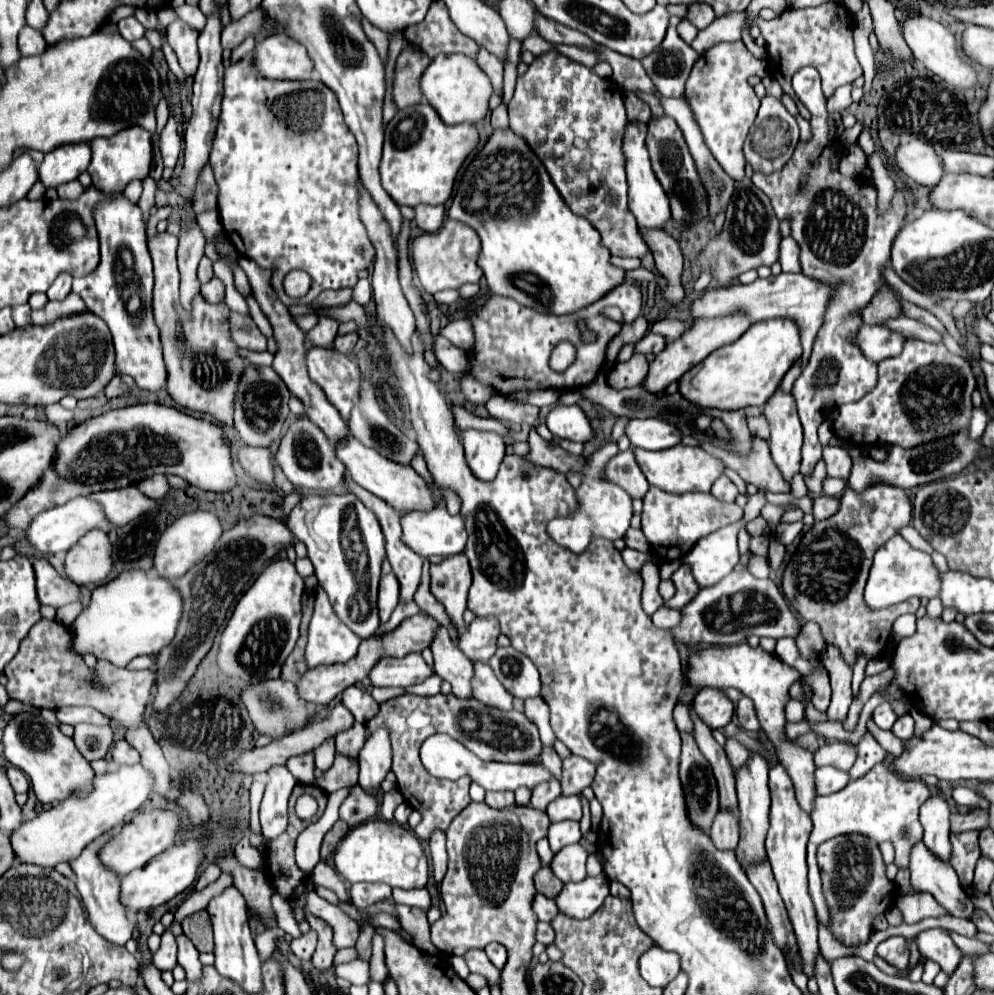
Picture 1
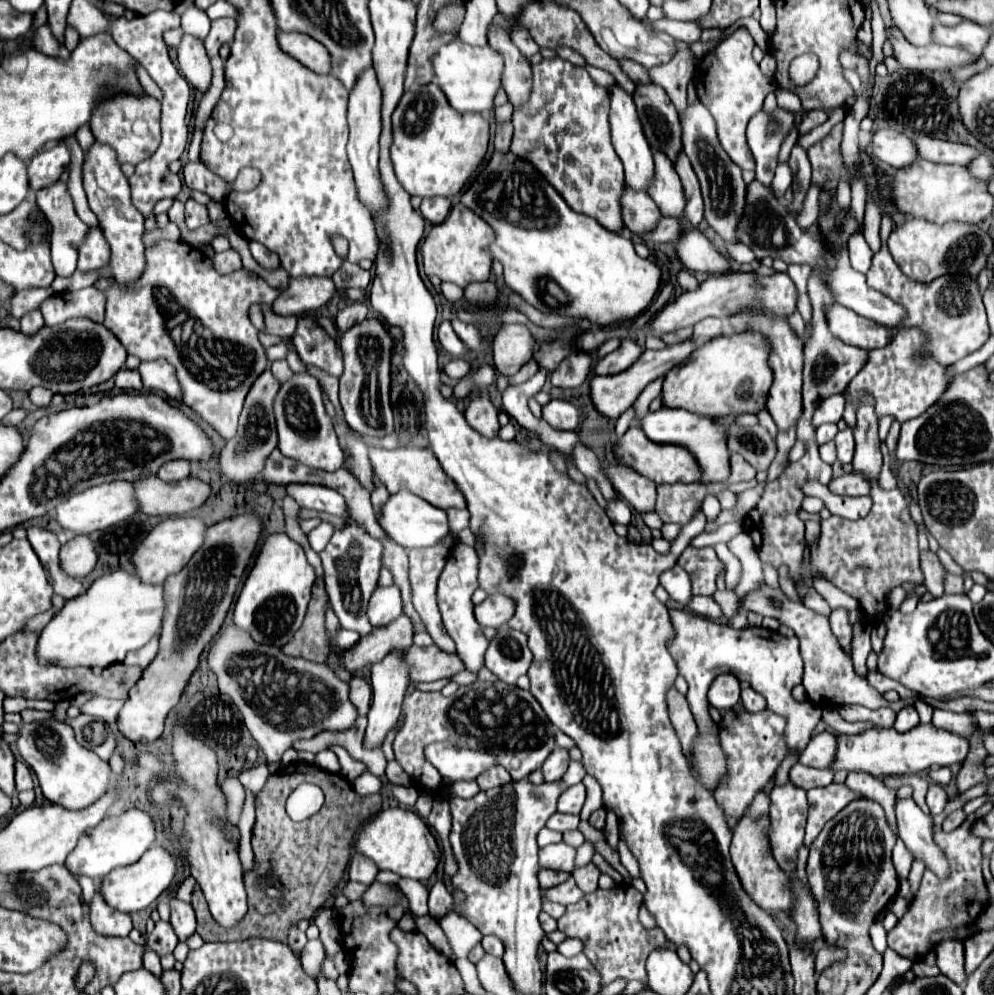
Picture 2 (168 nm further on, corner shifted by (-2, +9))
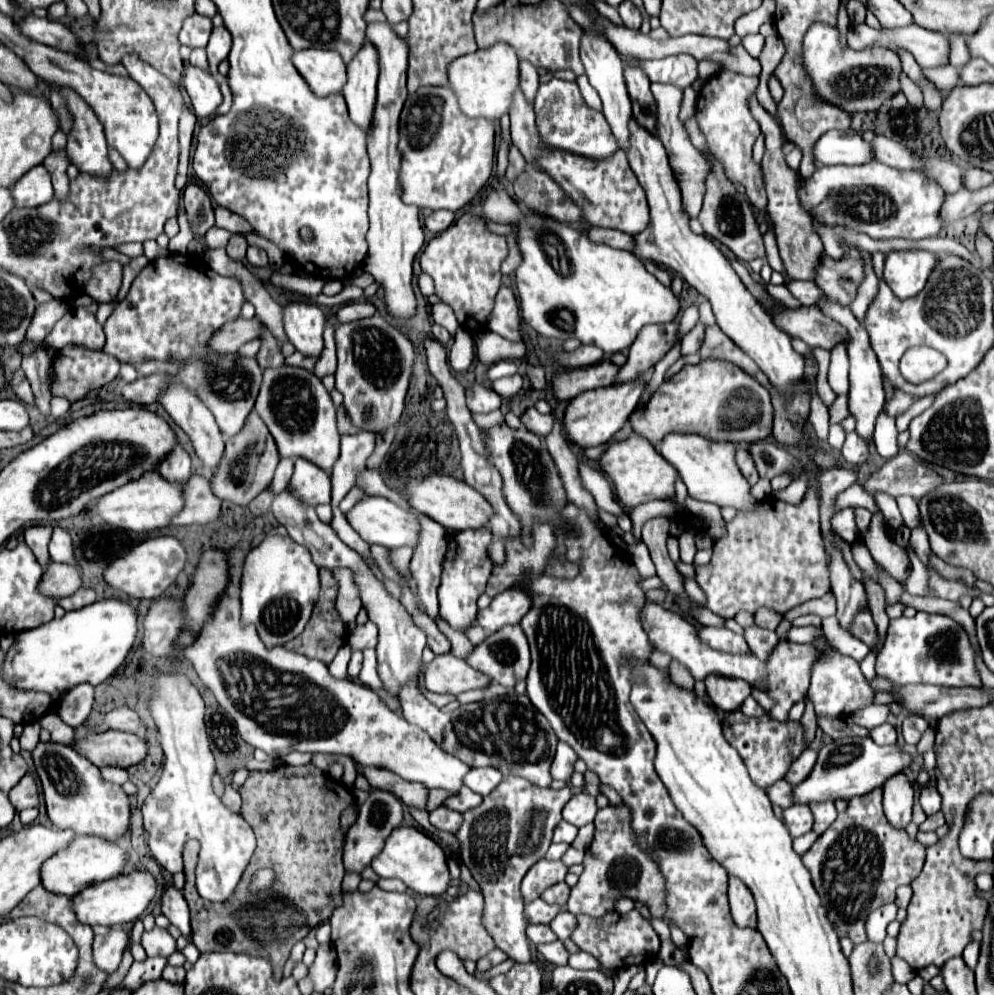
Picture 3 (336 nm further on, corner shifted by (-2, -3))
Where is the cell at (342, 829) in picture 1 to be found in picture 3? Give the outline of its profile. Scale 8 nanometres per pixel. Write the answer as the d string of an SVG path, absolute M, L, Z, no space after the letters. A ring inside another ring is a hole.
M280 764L266 772L254 770L240 788L240 796L240 816L252 826L258 848L230 902L216 904L200 898L194 884L194 852L184 852L186 884L182 892L190 906L192 942L200 952L242 952L266 958L274 966L274 976L282 978L282 968L292 946L314 926L330 918L334 902L328 894L344 878L340 814L354 804L354 796L348 786L342 786L342 782L332 780L310 764ZM262 868L270 868L276 874L268 898L256 898L250 892L252 876Z

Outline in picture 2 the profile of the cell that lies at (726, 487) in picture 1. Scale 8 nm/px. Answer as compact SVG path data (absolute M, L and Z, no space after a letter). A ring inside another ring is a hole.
M730 454L730 478L726 480L728 484L752 480L754 476L756 476L756 470L740 454Z

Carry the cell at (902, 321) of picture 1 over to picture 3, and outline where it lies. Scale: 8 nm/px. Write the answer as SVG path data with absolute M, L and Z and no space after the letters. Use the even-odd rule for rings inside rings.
M790 280L786 282L786 288L790 290L790 294L794 298L798 298L804 306L812 306L814 302L818 302L824 292L814 284L814 282L802 282L802 280Z

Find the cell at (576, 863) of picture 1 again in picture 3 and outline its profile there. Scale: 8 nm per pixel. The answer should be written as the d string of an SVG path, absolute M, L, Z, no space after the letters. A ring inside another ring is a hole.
M540 860L536 862L526 878L522 880L522 898L524 902L532 902L536 898L542 896L542 892L552 886L552 884L558 884L564 880L568 868L562 864L562 862L548 862L548 860Z

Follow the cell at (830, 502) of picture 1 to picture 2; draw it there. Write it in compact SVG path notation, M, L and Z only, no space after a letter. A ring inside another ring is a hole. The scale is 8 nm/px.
M844 474L834 478L828 484L828 488L832 490L832 494L838 494L838 496L866 496L870 490L870 484L858 474Z

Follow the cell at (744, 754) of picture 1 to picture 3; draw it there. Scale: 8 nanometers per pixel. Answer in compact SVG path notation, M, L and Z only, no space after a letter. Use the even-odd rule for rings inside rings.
M740 710L728 712L724 716L724 736L738 750L738 754L742 756L742 760L748 768L750 778L762 790L766 786L778 782L780 778L784 778L792 760L796 760L806 748L804 728L800 722L792 722L792 720L778 722L776 718L770 718L770 714L764 714L758 718L748 718Z

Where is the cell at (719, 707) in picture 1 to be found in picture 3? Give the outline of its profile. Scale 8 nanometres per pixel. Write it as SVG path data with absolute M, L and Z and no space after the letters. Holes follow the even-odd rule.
M710 674L710 678L704 680L706 694L710 702L724 712L736 710L740 704L740 710L746 716L762 716L764 708L750 696L752 688L748 682L742 682L738 678L722 678L718 674Z

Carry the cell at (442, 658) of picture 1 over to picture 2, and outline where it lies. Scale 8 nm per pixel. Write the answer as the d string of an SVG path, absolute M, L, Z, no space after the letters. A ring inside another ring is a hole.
M440 544L432 546L432 548L420 548L420 550L408 550L408 556L410 556L410 584L412 584L412 604L416 608L416 612L420 614L422 618L422 624L426 628L426 632L432 636L434 644L444 650L446 654L456 654L456 648L454 648L454 642L452 638L446 634L444 630L444 624L442 624L442 618L440 618L440 612L438 612L438 606L436 606L436 582L438 582L438 576L446 564L446 558L448 558L448 550Z

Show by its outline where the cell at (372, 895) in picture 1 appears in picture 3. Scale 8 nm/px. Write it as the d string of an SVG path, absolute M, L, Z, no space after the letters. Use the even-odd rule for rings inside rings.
M372 790L368 800L362 804L356 822L350 826L350 830L346 834L346 844L344 844L346 870L362 872L374 860L374 856L378 856L382 852L384 840L390 836L390 832L394 828L400 826L400 822L402 822L402 802L386 790Z

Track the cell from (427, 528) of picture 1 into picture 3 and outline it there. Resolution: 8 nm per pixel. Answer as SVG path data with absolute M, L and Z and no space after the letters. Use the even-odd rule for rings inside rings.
M364 496L350 512L344 514L348 524L360 534L362 540L370 542L370 544L380 544L384 548L400 548L404 544L416 548L418 544L418 516L406 512L404 508L400 508L398 504L394 504L388 498L382 496Z

